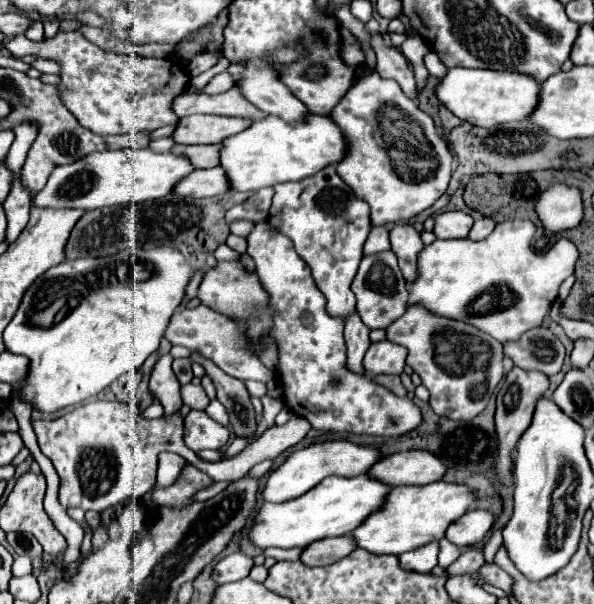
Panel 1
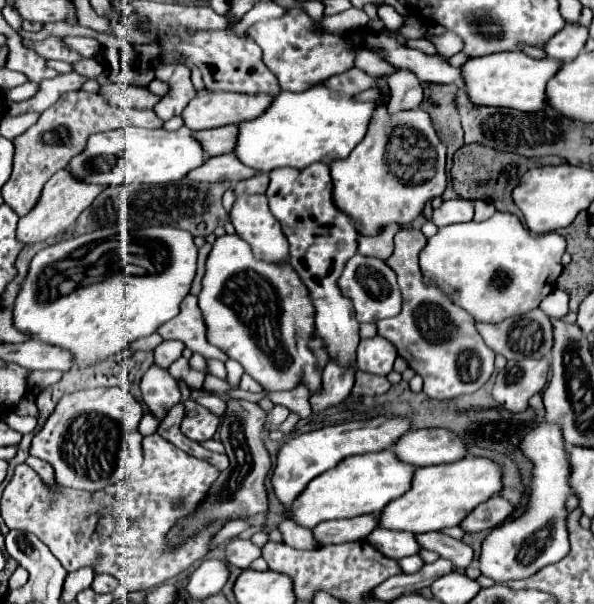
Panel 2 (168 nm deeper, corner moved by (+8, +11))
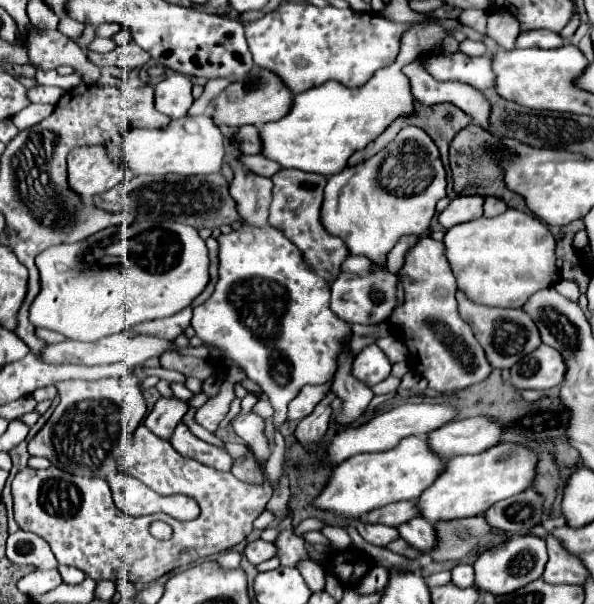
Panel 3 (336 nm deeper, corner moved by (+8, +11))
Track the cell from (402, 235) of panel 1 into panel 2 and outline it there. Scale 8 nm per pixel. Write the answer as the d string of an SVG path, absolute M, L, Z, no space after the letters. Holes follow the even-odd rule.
M404 225L394 235L394 253L388 257L388 265L398 275L402 291L402 311L392 319L376 323L378 335L390 339L396 345L400 357L408 361L424 379L424 393L430 399L454 399L478 391L494 371L494 351L482 341L476 329L476 321L470 313L454 305L440 289L426 287L422 283L418 253L426 245L426 237L420 229Z

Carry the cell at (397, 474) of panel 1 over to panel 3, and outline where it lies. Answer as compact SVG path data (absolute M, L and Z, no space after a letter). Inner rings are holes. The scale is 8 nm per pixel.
M470 417L452 421L428 435L430 447L440 457L482 453L502 441L502 425L492 417Z

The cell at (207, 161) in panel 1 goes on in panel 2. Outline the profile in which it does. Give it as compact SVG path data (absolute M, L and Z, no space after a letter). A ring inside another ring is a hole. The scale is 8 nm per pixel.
M224 125L224 127L216 127L216 129L196 131L194 139L198 139L198 143L202 145L202 149L208 157L214 157L214 155L232 153L234 143L236 143L236 135L238 135L236 125Z

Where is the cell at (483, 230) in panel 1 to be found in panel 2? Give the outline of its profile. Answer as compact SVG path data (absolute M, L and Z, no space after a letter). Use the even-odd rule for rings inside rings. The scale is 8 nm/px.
M474 201L474 221L484 221L484 219L488 219L488 217L492 217L494 215L494 205L492 203L488 203L488 201Z

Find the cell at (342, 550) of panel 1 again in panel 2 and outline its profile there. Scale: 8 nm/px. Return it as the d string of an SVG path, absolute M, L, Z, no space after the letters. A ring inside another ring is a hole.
M360 515L354 519L324 521L324 523L316 525L312 529L312 533L314 533L316 541L320 541L322 545L334 545L334 543L366 539L376 527L378 527L378 515Z

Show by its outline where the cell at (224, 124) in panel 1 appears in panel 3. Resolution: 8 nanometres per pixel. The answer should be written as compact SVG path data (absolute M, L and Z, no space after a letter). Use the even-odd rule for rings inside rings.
M258 65L242 79L228 85L216 99L214 99L214 115L212 119L218 126L235 128L243 125L262 127L268 121L278 121L286 113L290 113L292 93L282 85L282 79L276 73L266 69L258 69Z

